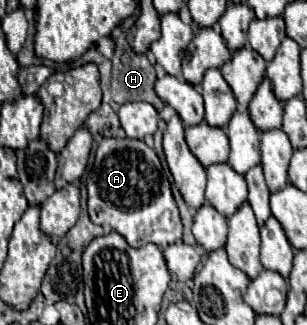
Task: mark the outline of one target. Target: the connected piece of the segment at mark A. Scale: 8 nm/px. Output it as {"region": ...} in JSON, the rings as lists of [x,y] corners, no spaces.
{"region":[[[102,139],[96,149],[94,169],[88,175],[88,213],[92,223],[110,225],[130,247],[154,243],[172,245],[182,237],[182,221],[170,183],[154,149],[138,139]]]}

